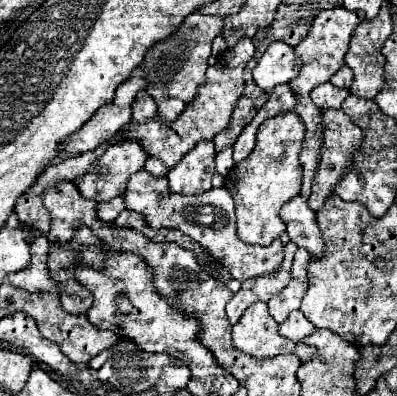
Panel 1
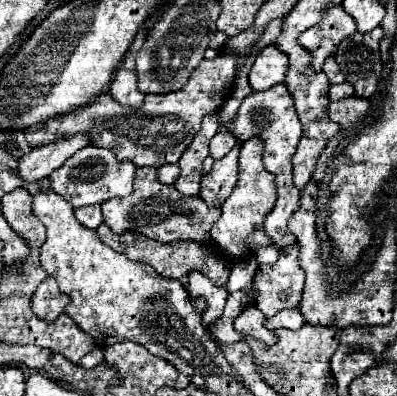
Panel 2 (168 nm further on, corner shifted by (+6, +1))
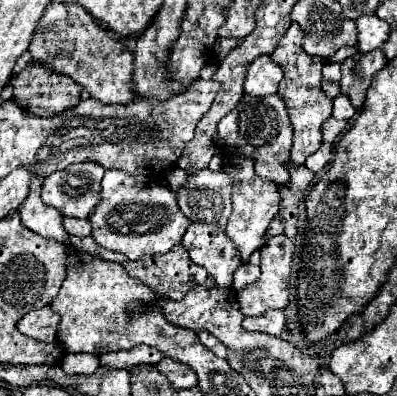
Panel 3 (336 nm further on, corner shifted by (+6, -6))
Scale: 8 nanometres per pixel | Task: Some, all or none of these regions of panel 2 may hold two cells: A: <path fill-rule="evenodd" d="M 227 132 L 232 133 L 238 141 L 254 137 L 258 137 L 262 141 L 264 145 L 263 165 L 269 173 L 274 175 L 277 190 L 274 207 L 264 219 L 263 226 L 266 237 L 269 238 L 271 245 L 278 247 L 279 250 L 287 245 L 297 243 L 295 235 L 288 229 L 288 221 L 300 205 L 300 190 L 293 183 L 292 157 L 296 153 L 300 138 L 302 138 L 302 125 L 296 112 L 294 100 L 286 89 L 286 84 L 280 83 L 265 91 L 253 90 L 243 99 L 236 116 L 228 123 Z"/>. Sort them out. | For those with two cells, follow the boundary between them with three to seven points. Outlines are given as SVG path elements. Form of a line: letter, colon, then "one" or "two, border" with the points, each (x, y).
A: one

